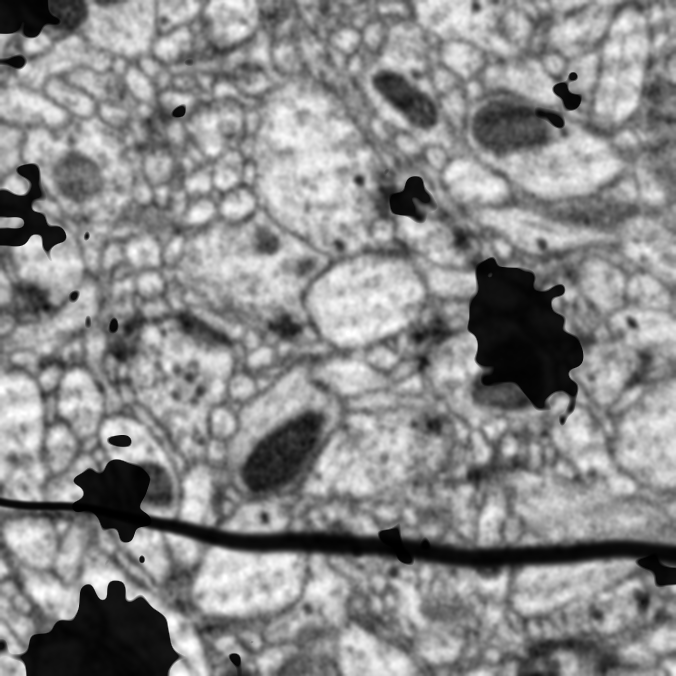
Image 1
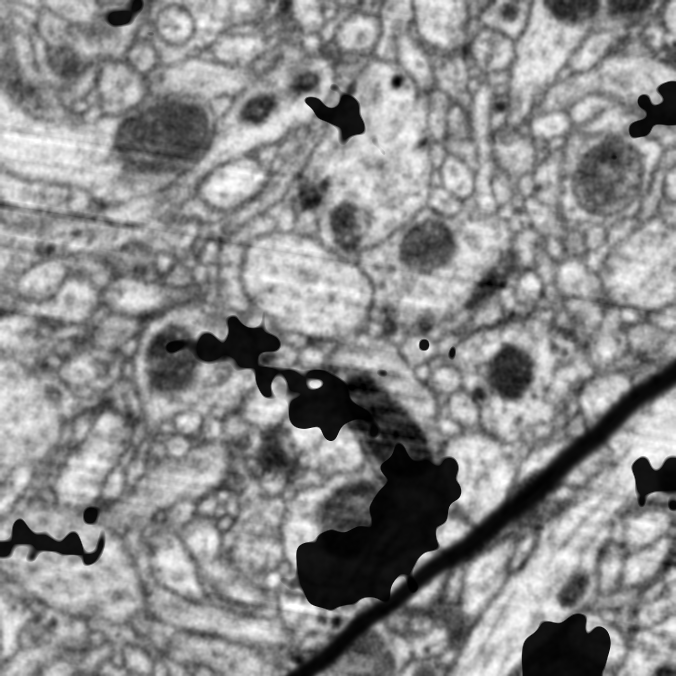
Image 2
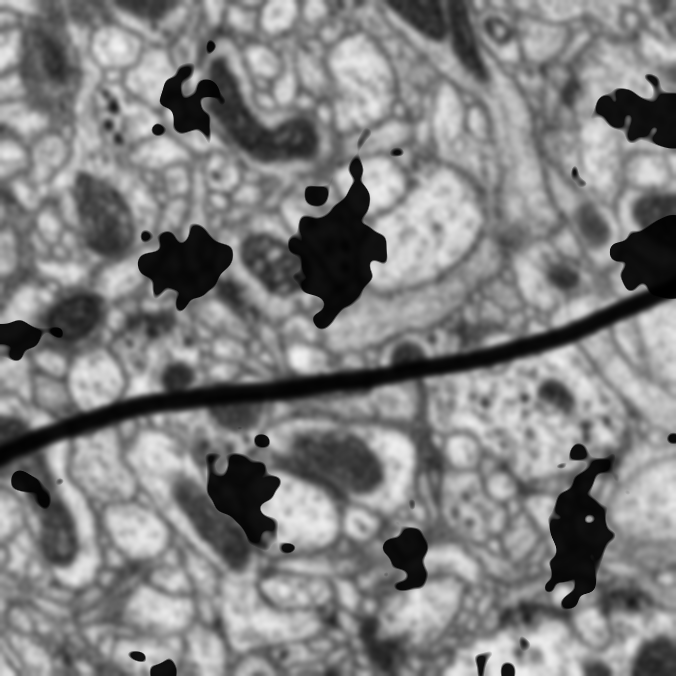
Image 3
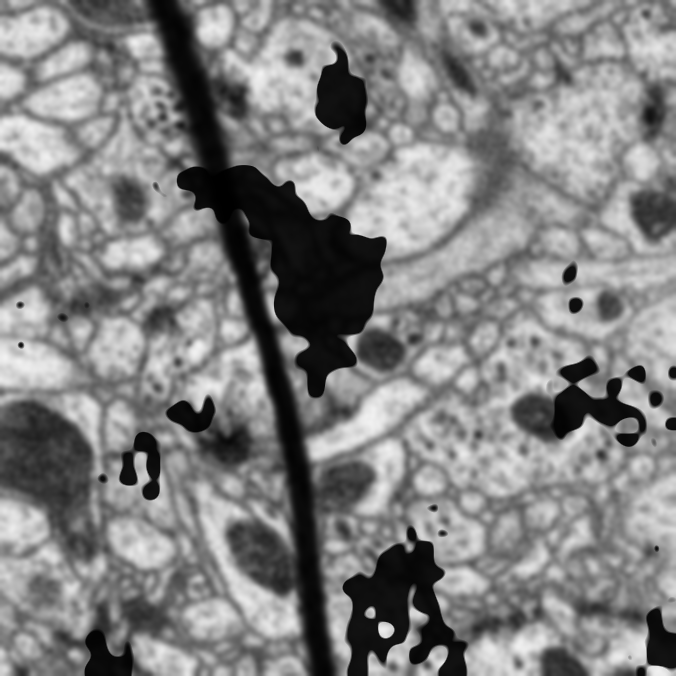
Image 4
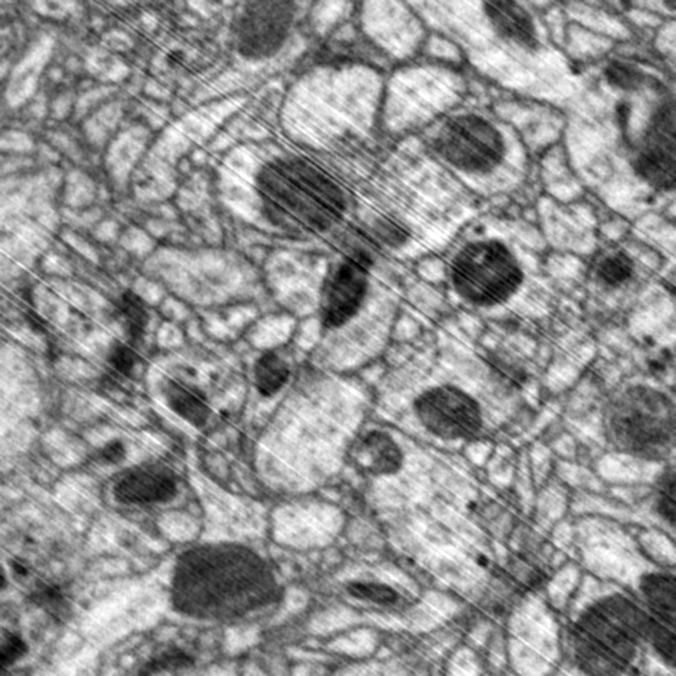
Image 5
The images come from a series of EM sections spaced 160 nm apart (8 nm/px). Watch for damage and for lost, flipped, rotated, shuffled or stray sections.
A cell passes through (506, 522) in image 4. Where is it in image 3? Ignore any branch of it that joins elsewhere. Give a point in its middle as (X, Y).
(520, 537)

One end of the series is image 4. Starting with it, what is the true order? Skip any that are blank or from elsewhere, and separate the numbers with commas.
4, 3, 5, 2, 1

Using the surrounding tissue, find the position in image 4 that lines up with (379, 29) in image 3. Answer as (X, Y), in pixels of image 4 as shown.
(349, 29)

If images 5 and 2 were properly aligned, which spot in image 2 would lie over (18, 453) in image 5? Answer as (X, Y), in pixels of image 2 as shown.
(3, 335)

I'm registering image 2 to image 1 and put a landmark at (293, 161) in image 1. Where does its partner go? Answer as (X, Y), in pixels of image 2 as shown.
(388, 164)

